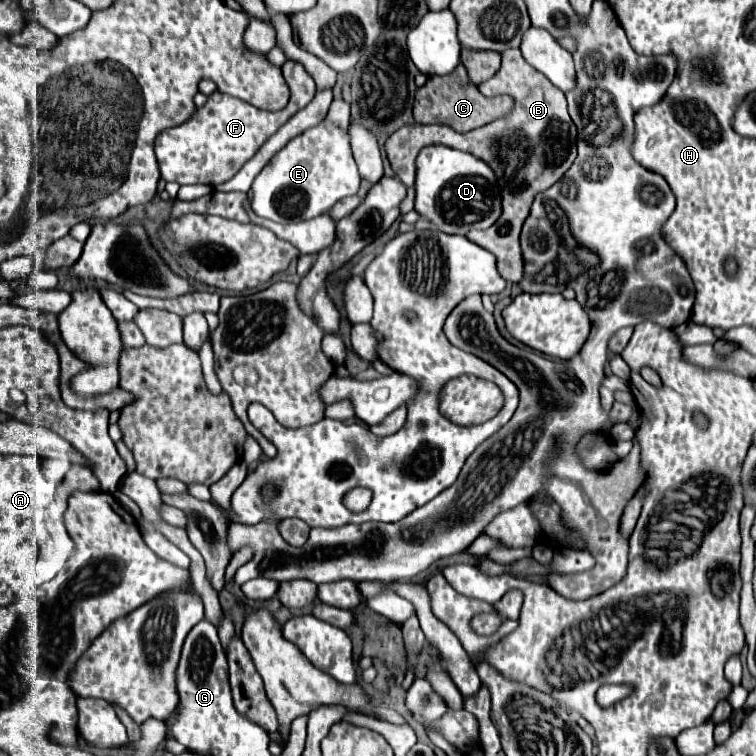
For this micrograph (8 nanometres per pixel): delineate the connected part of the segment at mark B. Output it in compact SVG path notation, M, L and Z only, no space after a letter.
M506 49L502 53L502 65L494 77L484 81L480 93L486 95L512 95L514 107L504 119L496 119L480 129L472 129L468 133L456 133L444 125L404 125L396 133L386 139L386 155L394 175L410 189L414 185L414 161L422 147L426 145L446 145L458 151L468 151L474 157L480 157L490 169L494 169L496 177L500 177L500 191L502 191L502 215L486 231L472 231L466 237L488 249L496 257L498 273L512 283L518 283L524 275L524 261L520 253L520 229L524 219L530 213L530 205L536 193L554 185L574 163L576 159L576 125L572 123L566 97L556 89L542 73L532 69L520 49Z

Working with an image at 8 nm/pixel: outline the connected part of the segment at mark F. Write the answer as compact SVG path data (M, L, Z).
M286 61L282 73L288 77L290 85L290 101L282 111L260 111L238 97L214 91L202 107L196 107L186 123L160 133L156 137L156 157L164 181L176 181L178 185L204 183L212 187L230 181L268 141L268 137L274 135L292 115L304 109L316 95L316 85L300 63Z

